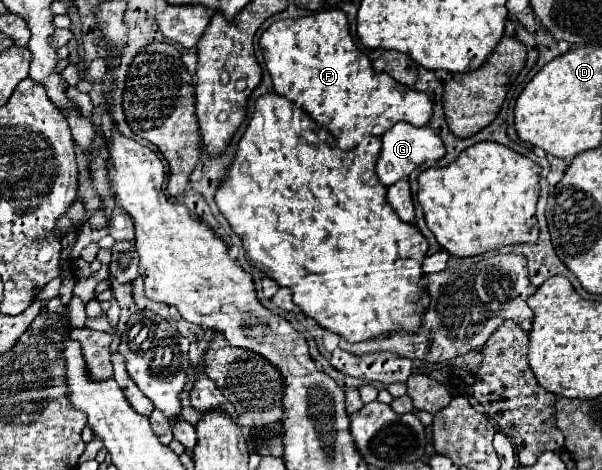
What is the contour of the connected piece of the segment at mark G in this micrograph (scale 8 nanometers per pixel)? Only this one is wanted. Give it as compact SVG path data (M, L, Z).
M400 122L400 124L392 126L390 130L386 130L386 132L382 134L382 150L380 150L380 156L378 156L378 162L376 162L378 180L380 180L384 186L392 186L392 184L396 184L398 180L408 178L410 172L412 172L414 168L418 168L420 164L424 164L424 162L436 162L436 160L440 160L444 154L446 154L446 150L444 150L444 146L442 146L442 140L440 140L440 136L438 136L430 126L416 128L416 126L412 126L412 124Z

